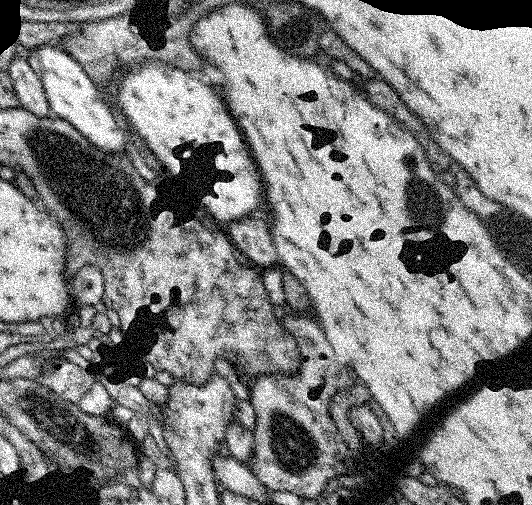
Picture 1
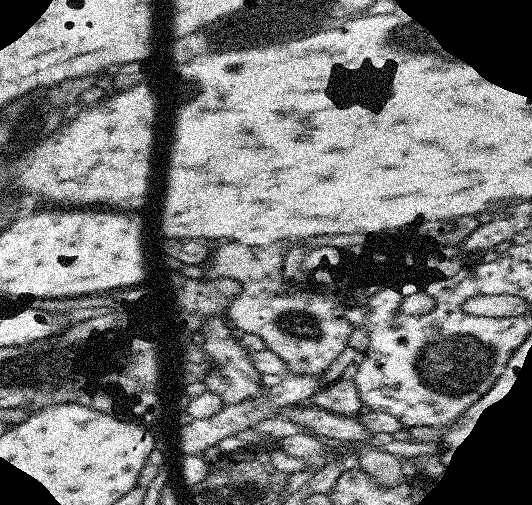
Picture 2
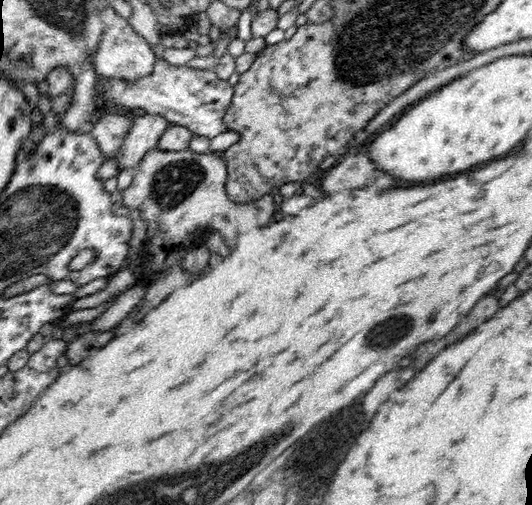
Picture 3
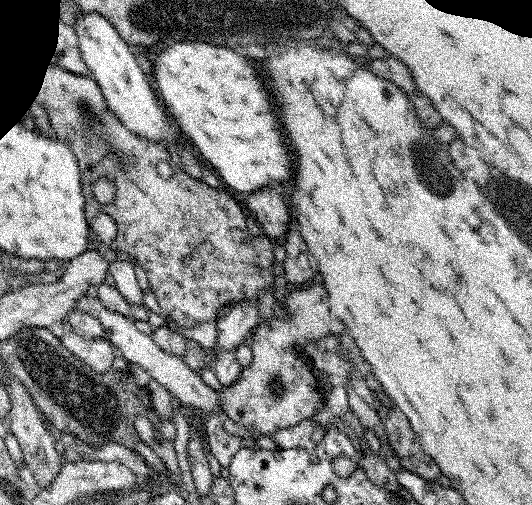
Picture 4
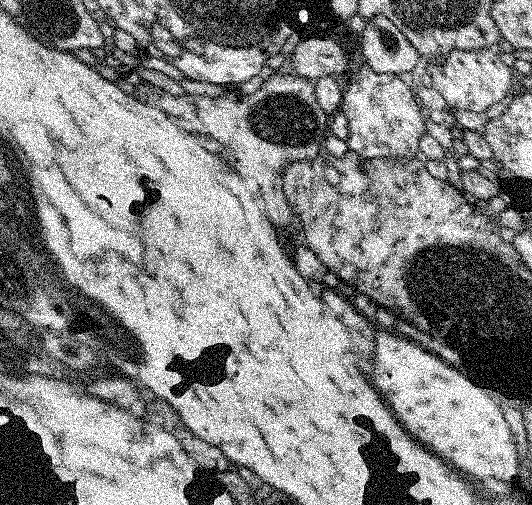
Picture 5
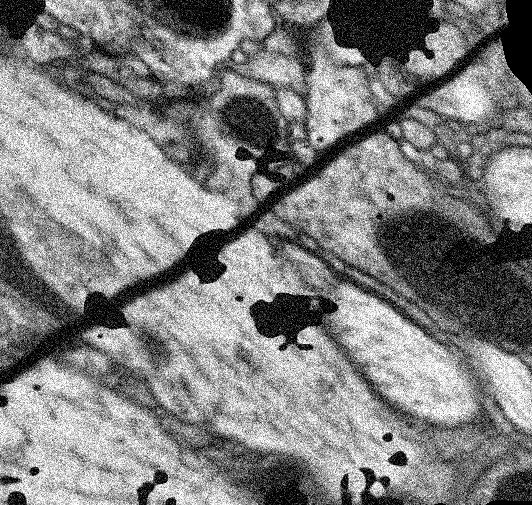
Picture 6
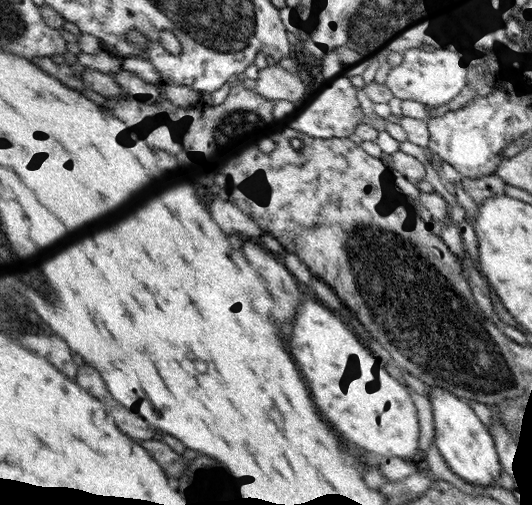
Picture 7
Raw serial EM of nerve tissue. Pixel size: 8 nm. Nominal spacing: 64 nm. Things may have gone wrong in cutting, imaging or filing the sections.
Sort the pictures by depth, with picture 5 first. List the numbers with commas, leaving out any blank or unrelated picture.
5, 7, 6, 3, 1, 2, 4

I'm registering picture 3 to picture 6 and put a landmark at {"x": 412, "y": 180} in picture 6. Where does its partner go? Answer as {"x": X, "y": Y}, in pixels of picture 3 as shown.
{"x": 301, "y": 39}

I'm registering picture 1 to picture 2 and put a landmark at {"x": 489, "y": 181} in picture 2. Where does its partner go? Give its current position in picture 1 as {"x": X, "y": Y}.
{"x": 464, "y": 467}

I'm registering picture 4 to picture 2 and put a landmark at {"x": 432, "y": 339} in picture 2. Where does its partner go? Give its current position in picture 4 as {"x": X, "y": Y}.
{"x": 316, "y": 496}

